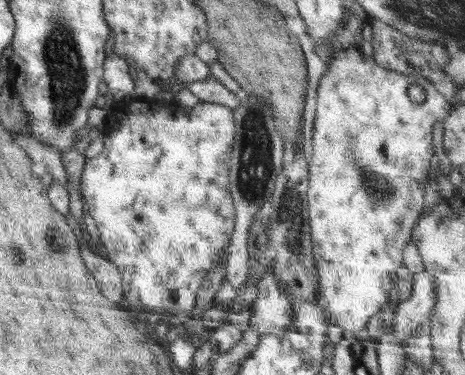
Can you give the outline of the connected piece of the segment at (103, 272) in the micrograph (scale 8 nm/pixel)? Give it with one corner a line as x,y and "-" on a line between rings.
84,245
81,254
84,255
85,262
89,262
89,270
93,270
93,274
97,274
97,280
101,282
101,290
105,290
105,294
109,294
109,298
113,298
113,302
119,302
123,296
123,288
121,288
121,274
115,268
116,263
111,264
109,260
93,254

